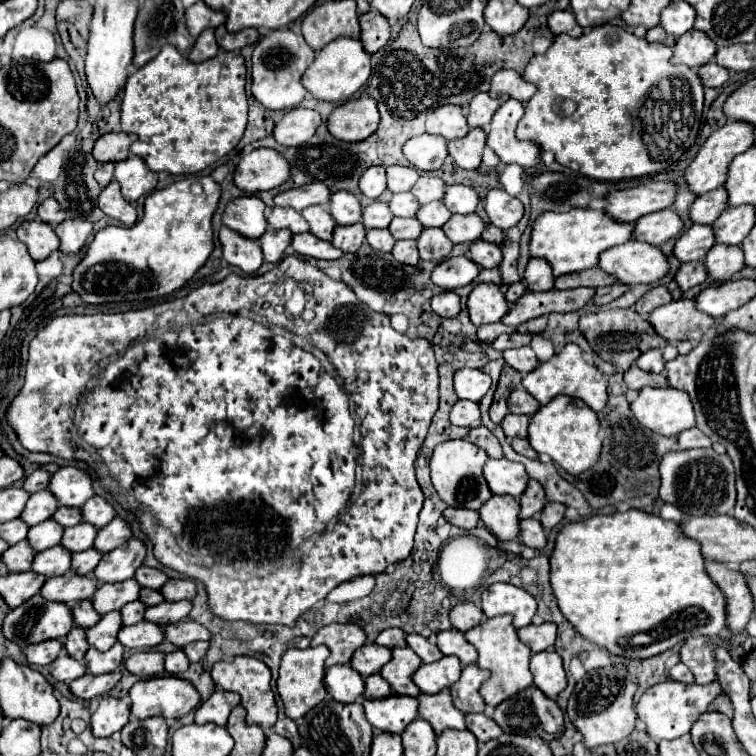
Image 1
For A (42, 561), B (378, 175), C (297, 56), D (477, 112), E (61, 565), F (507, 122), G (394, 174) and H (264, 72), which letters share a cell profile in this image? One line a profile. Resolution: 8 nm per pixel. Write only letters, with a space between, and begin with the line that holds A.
A E
B
C H
D
F
G

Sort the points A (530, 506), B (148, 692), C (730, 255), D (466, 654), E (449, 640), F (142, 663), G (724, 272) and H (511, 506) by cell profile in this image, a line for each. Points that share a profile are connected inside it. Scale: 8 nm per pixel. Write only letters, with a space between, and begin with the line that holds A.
A
B
C G
D E
F
H

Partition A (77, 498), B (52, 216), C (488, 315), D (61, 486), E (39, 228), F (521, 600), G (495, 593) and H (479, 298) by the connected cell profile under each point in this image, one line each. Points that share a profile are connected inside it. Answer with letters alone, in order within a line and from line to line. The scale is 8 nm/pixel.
A D
B
C H
E
F G

